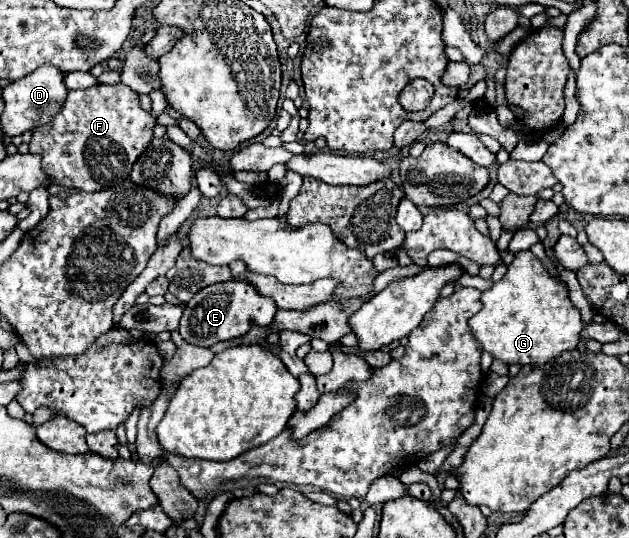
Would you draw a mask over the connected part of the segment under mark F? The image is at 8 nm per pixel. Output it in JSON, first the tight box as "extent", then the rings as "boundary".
{"extent":[30,84,156,192],"boundary":[[[96,84],[86,90],[70,90],[60,112],[44,126],[32,130],[30,150],[42,156],[44,174],[52,184],[96,192],[116,186],[130,176],[132,164],[152,140],[156,118],[142,110],[138,94],[126,84]]]}

